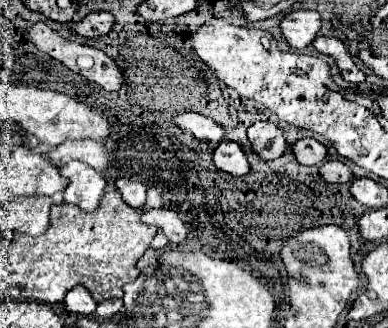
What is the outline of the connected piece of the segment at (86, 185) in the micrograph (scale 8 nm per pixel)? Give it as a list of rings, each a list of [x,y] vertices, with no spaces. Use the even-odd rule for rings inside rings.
[[[78,161],[66,163],[60,171],[70,179],[70,185],[64,189],[64,201],[78,205],[84,211],[98,209],[98,201],[106,189],[106,179],[90,165]]]

